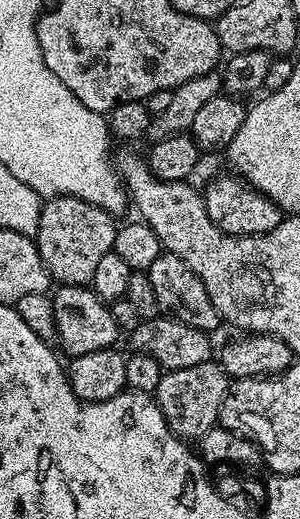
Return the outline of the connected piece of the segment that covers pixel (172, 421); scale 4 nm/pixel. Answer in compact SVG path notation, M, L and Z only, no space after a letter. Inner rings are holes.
M209 362L173 372L165 371L156 387L154 399L172 433L185 442L196 442L217 427L220 407L229 387L230 377L220 369L219 363Z

